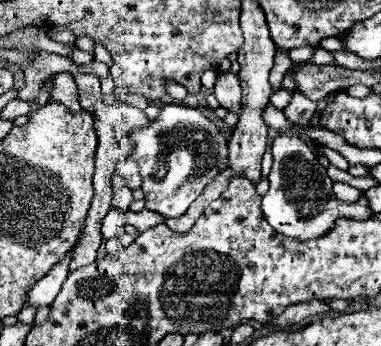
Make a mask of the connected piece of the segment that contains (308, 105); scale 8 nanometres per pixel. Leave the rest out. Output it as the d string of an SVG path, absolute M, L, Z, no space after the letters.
M294 90L294 92L292 92L292 100L290 100L290 104L286 106L284 114L286 114L292 122L296 122L296 124L308 124L310 118L314 116L316 108L318 108L318 104L312 102L304 92Z

